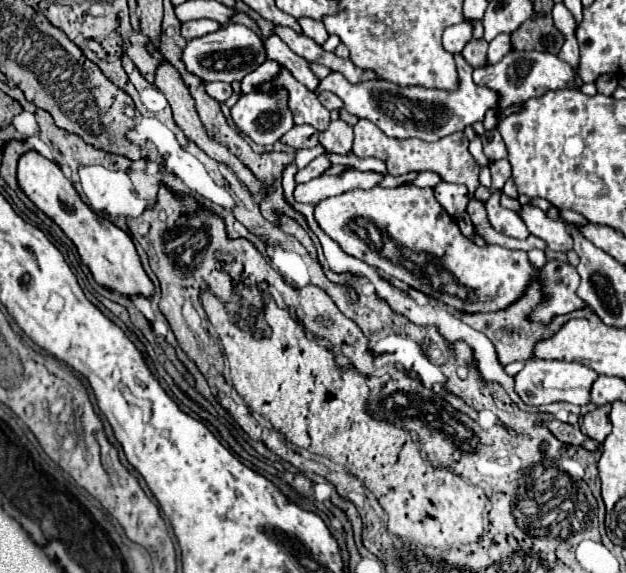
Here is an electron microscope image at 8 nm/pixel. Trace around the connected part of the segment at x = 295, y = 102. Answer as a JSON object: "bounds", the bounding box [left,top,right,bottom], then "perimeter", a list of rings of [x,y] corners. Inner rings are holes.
{"bounds":[261,68,329,132],"perimeter":[[[281,68],[279,76],[261,86],[261,90],[269,92],[273,88],[285,88],[289,92],[289,108],[293,112],[295,124],[309,124],[317,132],[325,132],[329,128],[329,110],[319,102],[317,94],[299,84],[287,68]]]}

